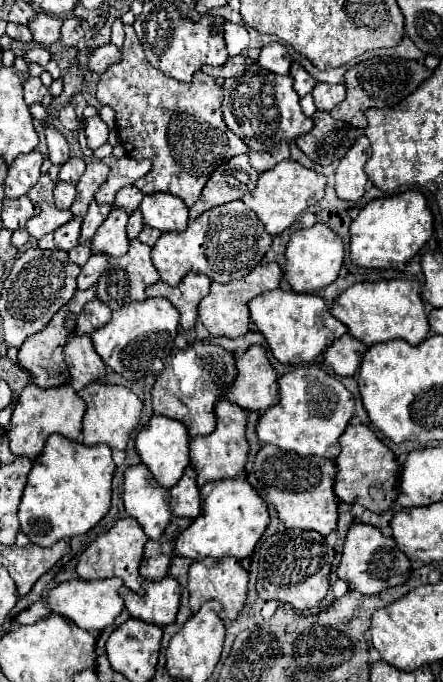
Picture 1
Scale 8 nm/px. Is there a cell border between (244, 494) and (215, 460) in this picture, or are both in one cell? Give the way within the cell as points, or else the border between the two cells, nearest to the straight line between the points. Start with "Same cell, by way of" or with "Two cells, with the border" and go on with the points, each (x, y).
Two cells, with the border (199, 488), (202, 488), (206, 483), (208, 483), (208, 481), (237, 478)

